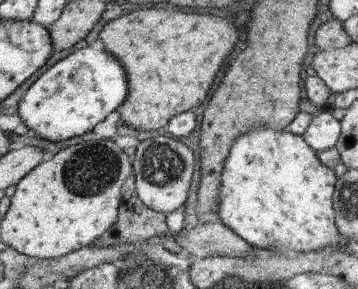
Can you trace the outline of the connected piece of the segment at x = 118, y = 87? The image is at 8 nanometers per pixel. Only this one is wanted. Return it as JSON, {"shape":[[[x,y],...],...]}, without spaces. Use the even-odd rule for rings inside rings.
{"shape":[[[91,42],[89,47],[66,56],[46,70],[22,96],[18,104],[17,114],[22,122],[30,130],[34,130],[40,138],[50,140],[50,142],[60,142],[61,140],[70,140],[74,136],[82,136],[82,134],[94,130],[94,126],[106,120],[106,116],[110,116],[112,112],[116,111],[116,108],[126,98],[128,98],[126,70],[118,62],[118,58],[114,58],[110,52],[102,50],[102,47],[97,43]]]}

